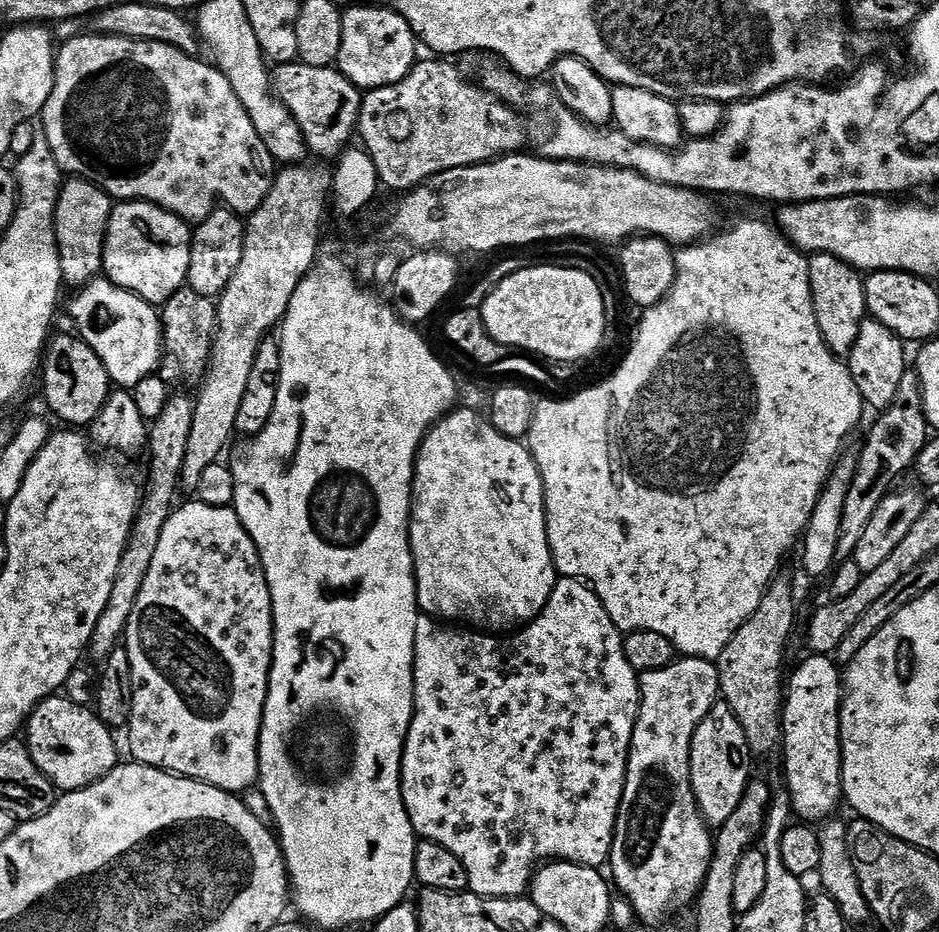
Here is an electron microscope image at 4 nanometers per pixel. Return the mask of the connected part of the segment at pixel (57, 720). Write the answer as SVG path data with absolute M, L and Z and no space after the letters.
M57 694L42 701L26 721L26 747L34 766L50 778L61 793L76 792L79 788L98 782L116 769L116 740L113 729L107 728L91 707L67 700Z

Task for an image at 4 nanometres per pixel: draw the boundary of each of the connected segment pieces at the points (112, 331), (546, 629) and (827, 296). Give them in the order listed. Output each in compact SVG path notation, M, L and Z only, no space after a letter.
M107 290L103 296L94 296L90 304L74 304L70 308L70 322L75 333L84 340L102 360L109 381L124 390L136 388L143 378L155 375L163 361L163 328L159 311L133 292Z
M557 579L556 589L550 594L540 615L532 623L523 625L515 634L503 638L479 630L449 626L439 619L421 614L418 618L414 654L414 710L400 767L400 789L412 828L417 837L438 842L446 846L450 854L456 855L462 861L462 866L466 866L469 889L477 896L486 896L489 900L515 900L523 897L532 883L533 869L541 862L568 860L571 864L585 864L591 868L607 865L626 782L628 751L639 712L640 681L630 662L626 662L624 636L610 614L606 614L606 606L602 606L596 592L583 580Z
M817 252L808 261L810 290L814 302L814 314L824 335L824 341L832 348L837 358L847 358L852 353L854 342L858 342L858 330L868 316L865 277L846 262L825 252Z

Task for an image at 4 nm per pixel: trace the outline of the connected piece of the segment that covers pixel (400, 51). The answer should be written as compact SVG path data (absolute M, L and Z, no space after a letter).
M375 3L360 4L357 8L347 9L342 18L342 50L338 50L335 67L354 87L361 90L385 88L402 82L410 74L410 70L418 63L416 48L418 41L412 32L410 22L402 18L392 8L381 8Z

